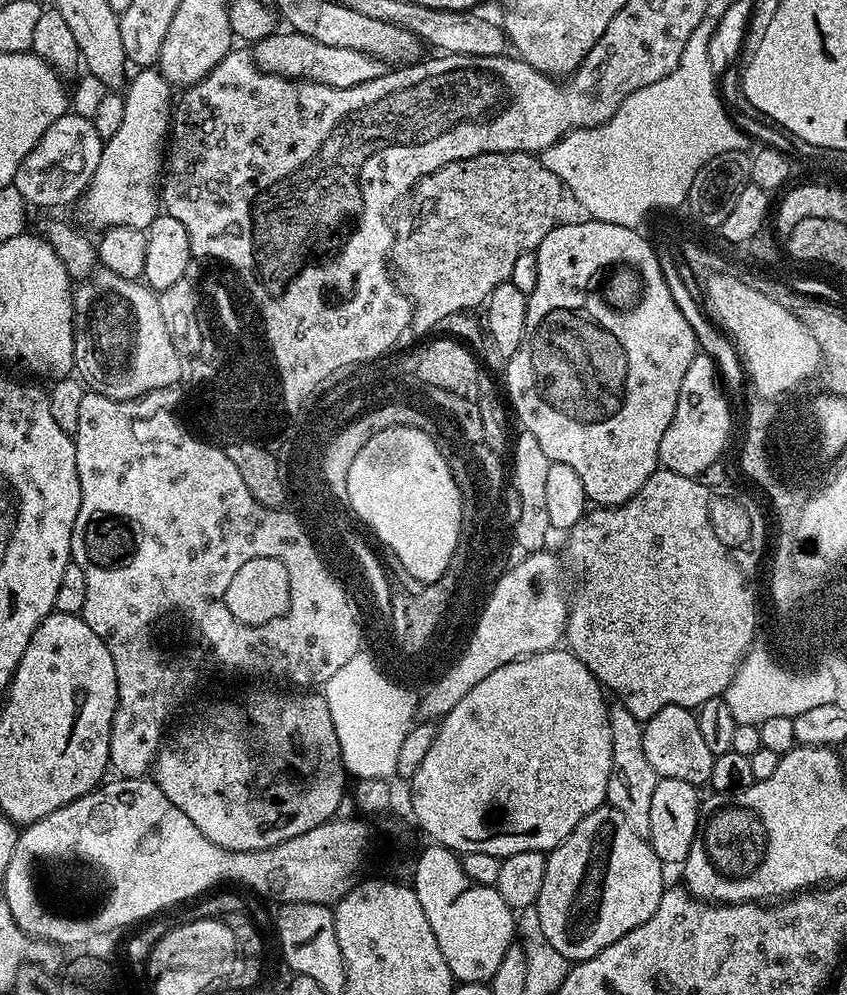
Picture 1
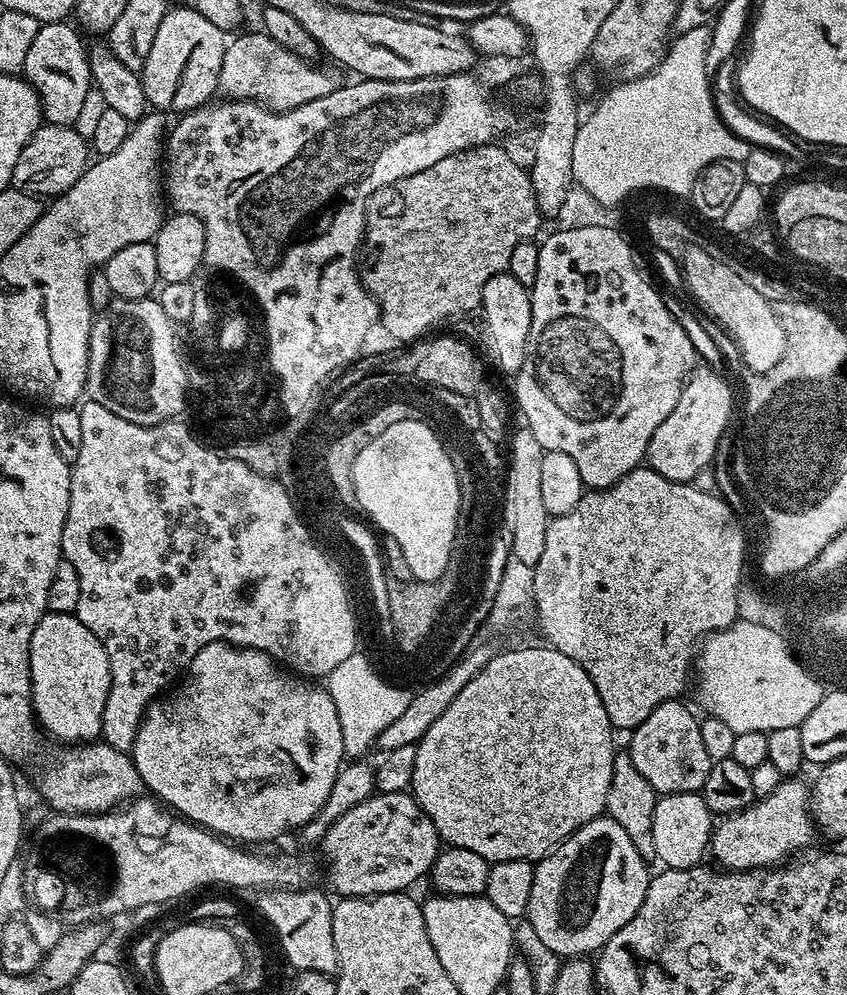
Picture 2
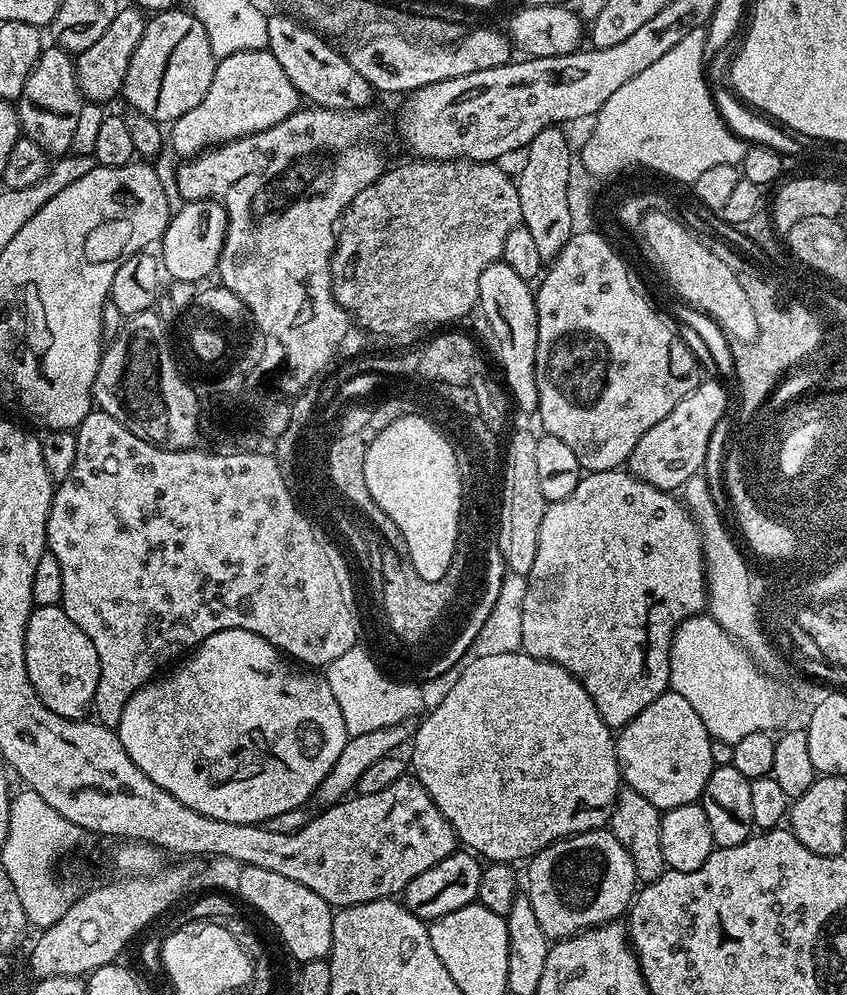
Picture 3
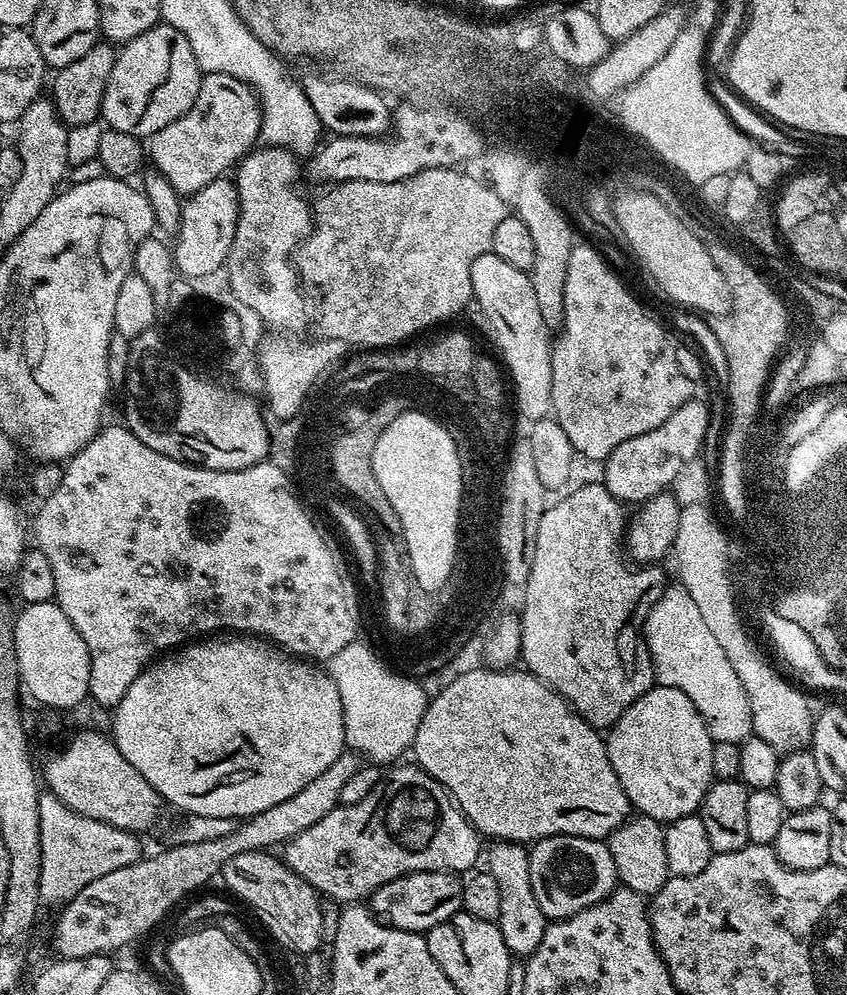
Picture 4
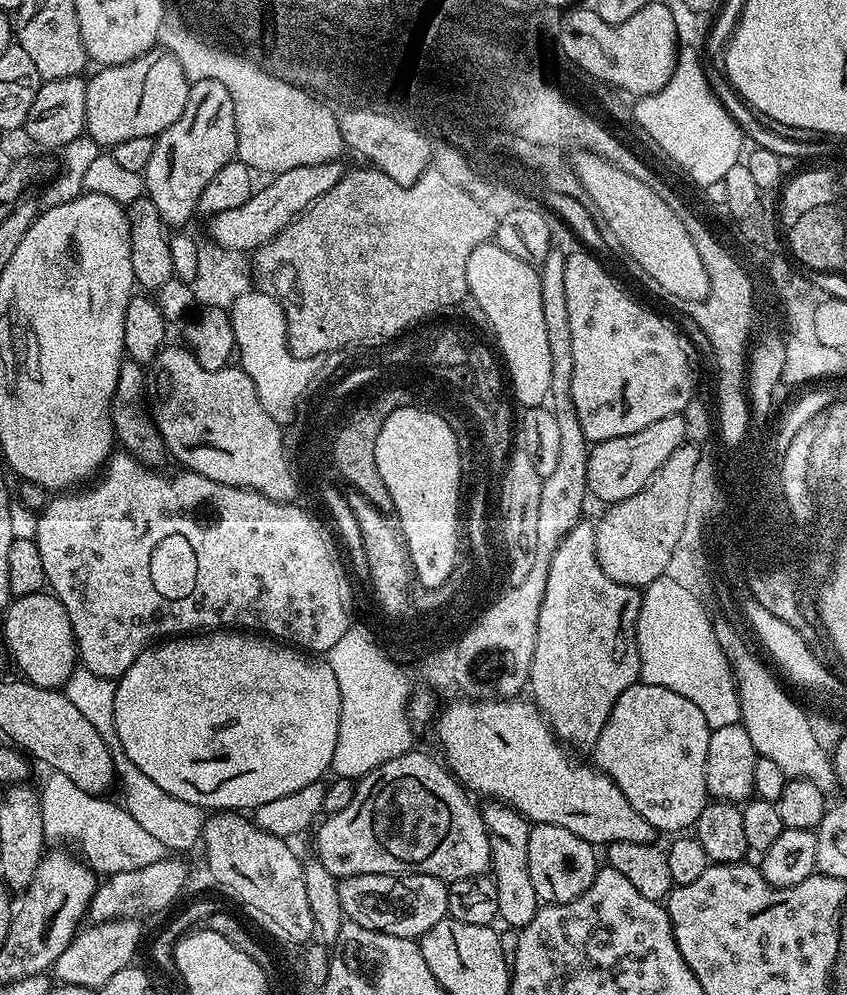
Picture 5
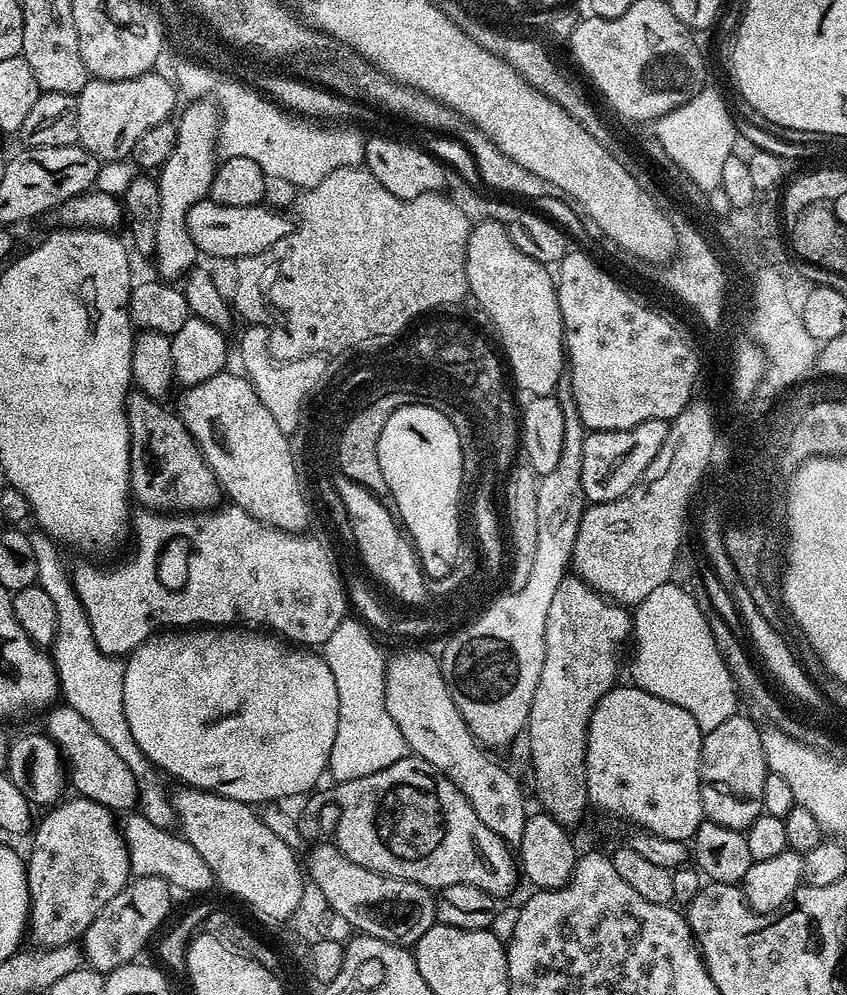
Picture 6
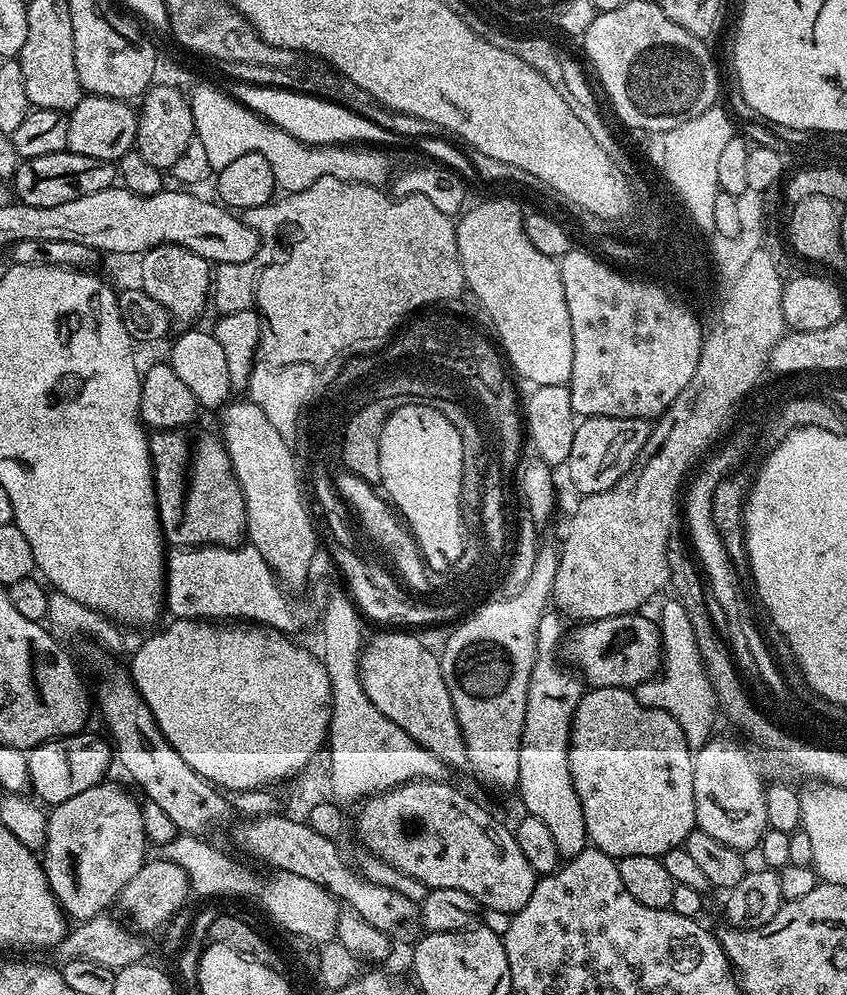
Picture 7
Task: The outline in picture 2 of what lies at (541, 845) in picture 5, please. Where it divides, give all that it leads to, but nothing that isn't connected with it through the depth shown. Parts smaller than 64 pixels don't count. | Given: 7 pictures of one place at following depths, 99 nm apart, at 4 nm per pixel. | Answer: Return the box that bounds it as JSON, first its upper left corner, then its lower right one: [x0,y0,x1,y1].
[526,814,650,958]

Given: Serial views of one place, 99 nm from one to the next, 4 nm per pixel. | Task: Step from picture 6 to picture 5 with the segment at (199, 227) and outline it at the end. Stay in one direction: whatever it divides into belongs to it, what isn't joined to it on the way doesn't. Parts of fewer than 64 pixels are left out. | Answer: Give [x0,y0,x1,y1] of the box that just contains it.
[208,160,346,254]

